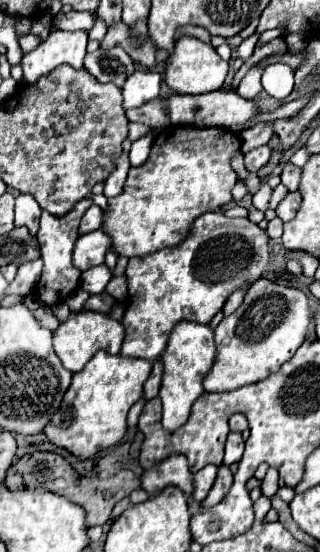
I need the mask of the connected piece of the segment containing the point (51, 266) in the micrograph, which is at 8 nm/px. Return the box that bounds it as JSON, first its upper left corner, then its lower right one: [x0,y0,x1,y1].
[35,200,91,306]

